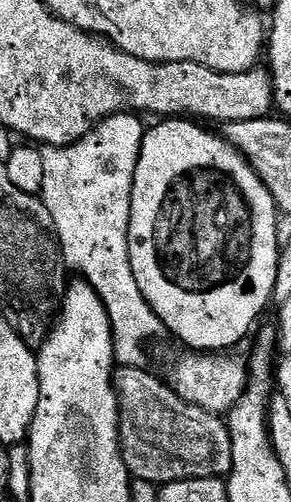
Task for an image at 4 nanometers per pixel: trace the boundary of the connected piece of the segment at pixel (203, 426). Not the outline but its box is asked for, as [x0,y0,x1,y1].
[115,367,233,486]

